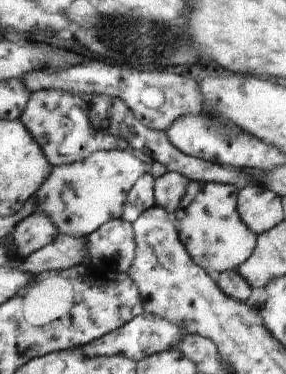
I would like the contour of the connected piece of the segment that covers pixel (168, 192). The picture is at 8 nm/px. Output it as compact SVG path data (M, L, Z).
M166 172L158 177L155 180L156 205L173 216L189 182L181 172Z

